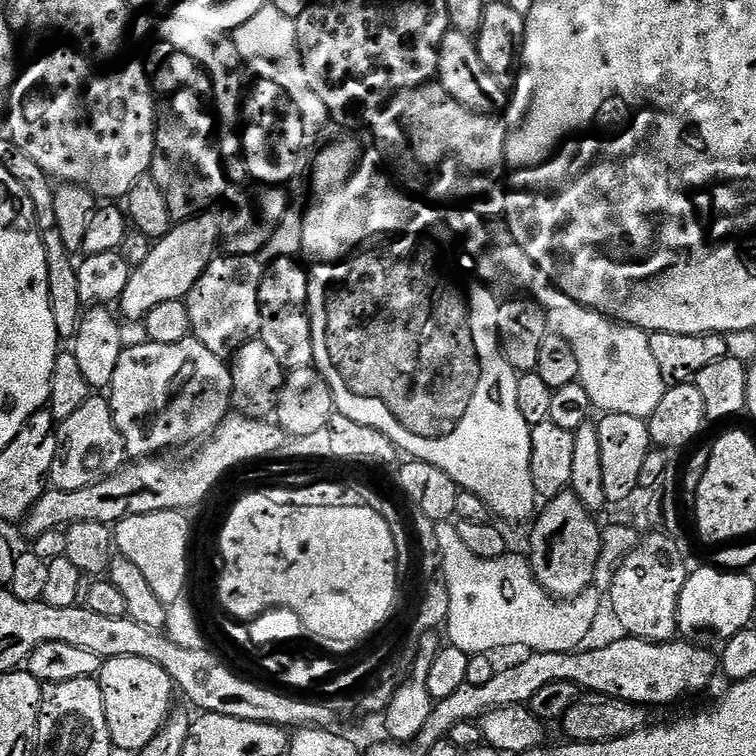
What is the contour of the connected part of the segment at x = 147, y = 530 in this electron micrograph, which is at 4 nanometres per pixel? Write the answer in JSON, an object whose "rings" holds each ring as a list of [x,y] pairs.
{"rings":[[[183,511],[143,512],[140,516],[127,516],[114,525],[114,544],[119,555],[142,570],[150,590],[164,606],[171,606],[183,597],[190,563],[188,520]]]}

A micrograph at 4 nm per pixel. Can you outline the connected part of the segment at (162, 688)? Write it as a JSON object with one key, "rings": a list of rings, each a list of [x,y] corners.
{"rings":[[[119,656],[103,661],[98,673],[113,749],[139,754],[162,730],[172,708],[174,684],[167,672],[144,658]]]}

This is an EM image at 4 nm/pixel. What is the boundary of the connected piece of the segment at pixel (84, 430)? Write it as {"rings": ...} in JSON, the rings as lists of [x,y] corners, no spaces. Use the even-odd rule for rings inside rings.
{"rings":[[[100,394],[89,395],[88,401],[70,418],[59,421],[55,429],[56,453],[50,473],[50,484],[56,492],[81,492],[125,467],[126,449],[122,434],[114,426],[107,399]]]}

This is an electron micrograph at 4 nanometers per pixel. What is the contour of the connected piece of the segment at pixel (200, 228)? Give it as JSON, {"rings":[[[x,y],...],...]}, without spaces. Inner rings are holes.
{"rings":[[[205,210],[199,216],[173,223],[172,229],[161,240],[153,243],[142,266],[129,271],[126,290],[122,290],[118,301],[121,312],[119,315],[125,321],[142,322],[150,314],[150,310],[166,302],[188,297],[198,278],[202,278],[202,274],[208,269],[208,263],[217,255],[218,245],[222,240],[222,220],[214,213],[215,211]]]}

